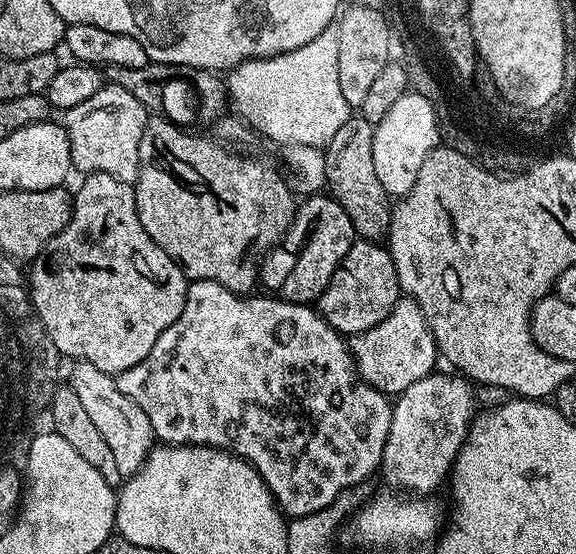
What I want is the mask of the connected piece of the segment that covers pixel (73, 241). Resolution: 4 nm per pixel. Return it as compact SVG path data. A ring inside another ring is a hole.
M88 173L80 181L83 182L80 183L79 190L74 190L73 193L71 222L57 236L49 239L47 246L39 252L38 257L30 266L32 269L31 273L29 269L29 285L31 281L29 301L34 306L41 323L44 324L49 340L56 345L56 351L60 355L64 358L71 357L72 362L93 363L93 367L97 367L97 371L118 375L121 371L129 371L129 367L137 367L137 363L141 363L141 359L145 359L145 355L149 355L149 351L153 351L153 343L157 343L161 331L168 329L177 319L177 315L181 315L181 311L185 307L185 295L189 282L186 275L183 274L182 267L172 257L165 255L165 251L161 251L161 247L157 247L157 243L153 243L153 239L149 239L145 227L141 227L141 219L137 215L135 190L128 182L118 181L113 179L113 175L104 173Z

